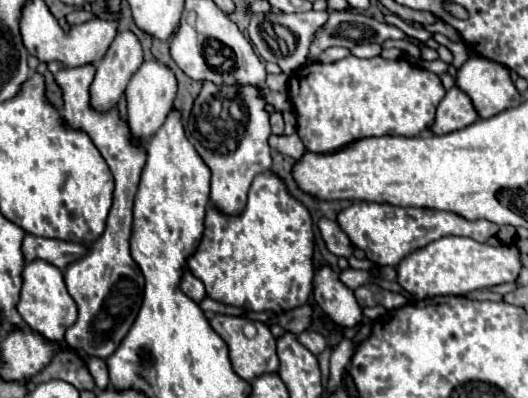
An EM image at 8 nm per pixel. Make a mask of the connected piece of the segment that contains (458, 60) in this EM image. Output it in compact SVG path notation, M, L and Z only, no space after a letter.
M434 33L433 38L440 44L444 45L453 54L453 66L458 70L468 59L469 55L464 42L453 42L440 33Z

